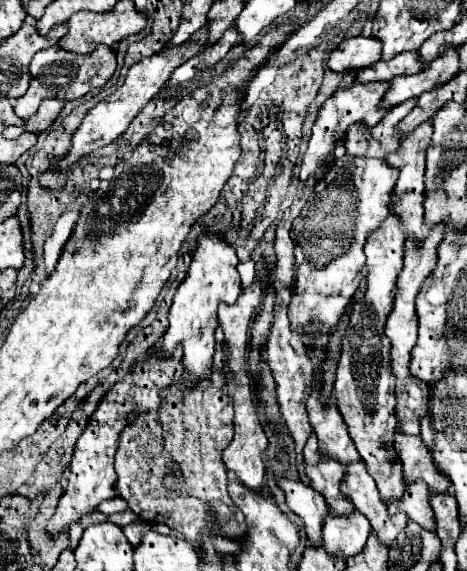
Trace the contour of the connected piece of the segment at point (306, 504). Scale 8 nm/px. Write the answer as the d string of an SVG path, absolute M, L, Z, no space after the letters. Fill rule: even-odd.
M278 480L278 486L284 490L290 510L302 518L310 544L322 546L322 522L328 512L322 494L300 480Z

